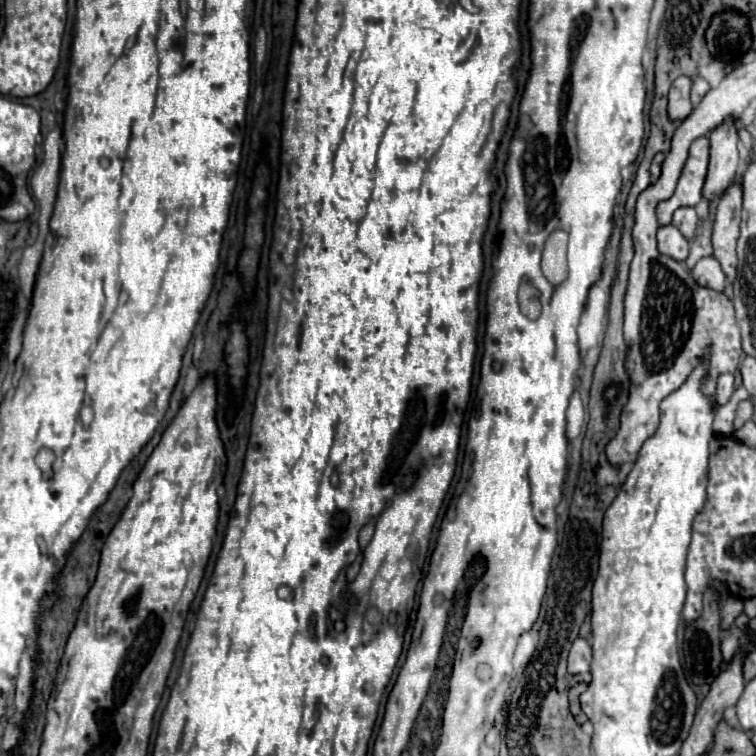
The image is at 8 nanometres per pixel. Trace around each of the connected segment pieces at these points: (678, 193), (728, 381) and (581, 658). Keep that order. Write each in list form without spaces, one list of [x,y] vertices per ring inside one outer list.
[[[708,137],[696,139],[690,147],[690,155],[682,169],[674,195],[668,201],[660,203],[656,209],[660,225],[668,225],[672,221],[672,213],[678,207],[696,207],[698,205],[698,201],[702,199],[702,187],[706,181],[708,157],[710,157],[710,139]]]
[[[722,375],[718,379],[718,393],[716,393],[718,405],[726,405],[730,401],[732,393],[734,393],[734,377],[732,375]]]
[[[578,637],[572,647],[570,647],[570,655],[568,655],[568,671],[572,675],[576,673],[586,673],[590,667],[590,659],[592,659],[592,649],[590,649],[590,641],[584,637]]]

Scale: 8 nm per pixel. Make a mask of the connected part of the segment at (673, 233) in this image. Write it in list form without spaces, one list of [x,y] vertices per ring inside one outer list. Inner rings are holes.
[[[668,225],[658,229],[658,251],[676,261],[686,261],[690,247],[678,229],[674,225]]]

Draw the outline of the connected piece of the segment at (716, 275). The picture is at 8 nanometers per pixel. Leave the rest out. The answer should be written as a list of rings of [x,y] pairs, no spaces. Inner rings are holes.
[[[714,257],[700,259],[690,273],[696,279],[696,283],[700,283],[702,287],[710,287],[710,289],[716,289],[716,291],[724,289],[726,275],[724,275],[720,263]]]

